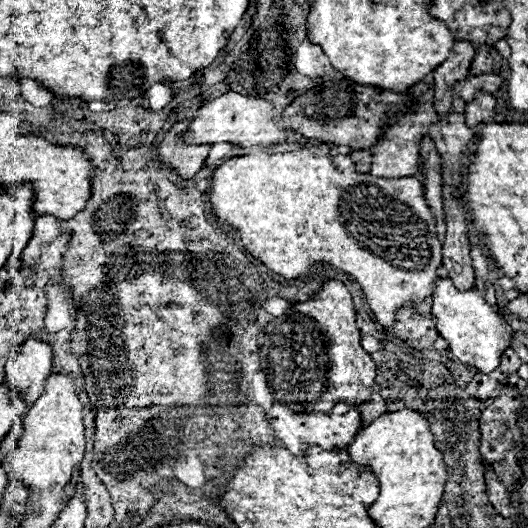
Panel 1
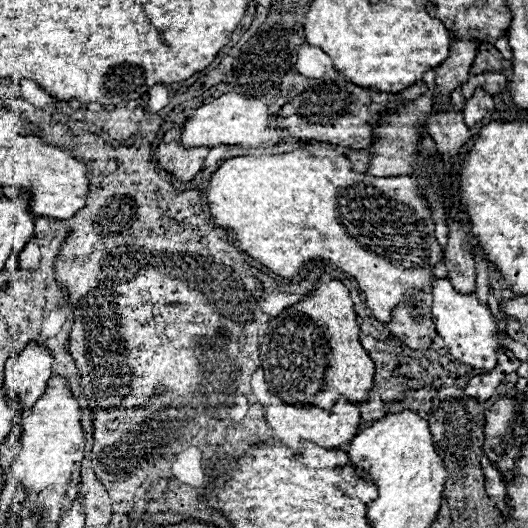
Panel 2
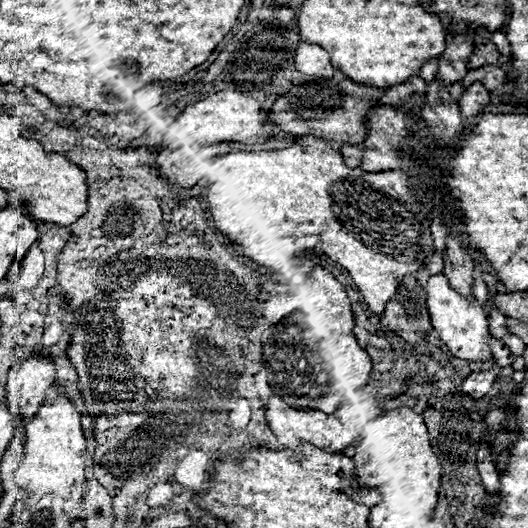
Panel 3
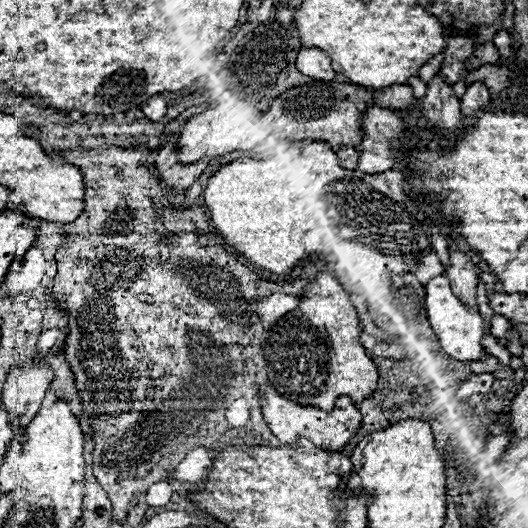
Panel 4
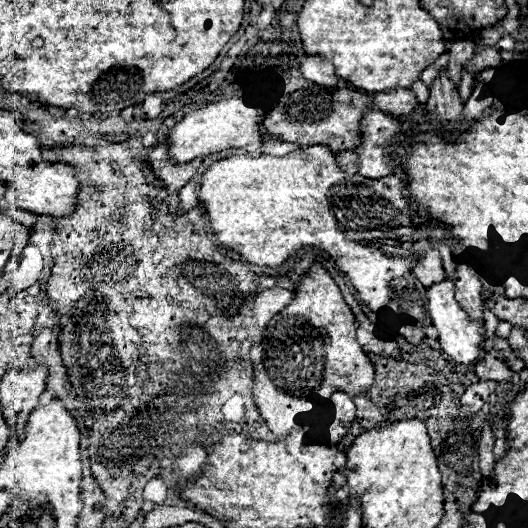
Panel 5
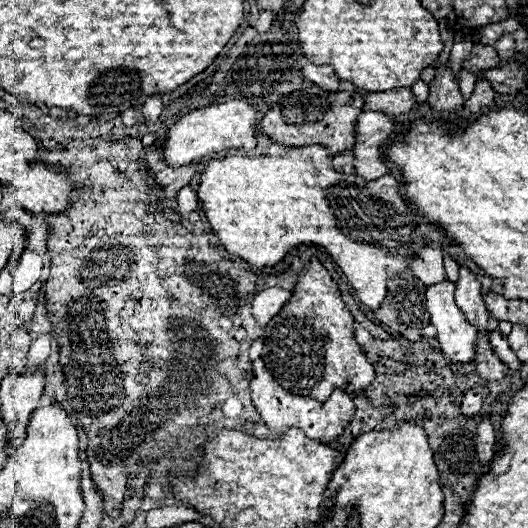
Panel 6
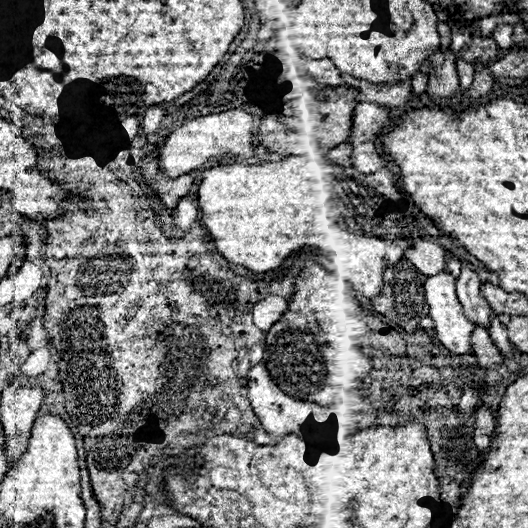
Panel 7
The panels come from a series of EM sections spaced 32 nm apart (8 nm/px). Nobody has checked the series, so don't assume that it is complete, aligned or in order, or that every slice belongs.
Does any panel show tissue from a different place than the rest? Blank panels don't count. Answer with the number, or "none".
none

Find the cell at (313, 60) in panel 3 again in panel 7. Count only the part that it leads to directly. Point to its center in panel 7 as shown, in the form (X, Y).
(324, 70)

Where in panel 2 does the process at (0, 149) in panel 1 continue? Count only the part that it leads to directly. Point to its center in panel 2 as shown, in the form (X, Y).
(57, 184)

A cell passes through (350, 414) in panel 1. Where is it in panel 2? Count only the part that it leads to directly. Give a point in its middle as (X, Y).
(328, 429)

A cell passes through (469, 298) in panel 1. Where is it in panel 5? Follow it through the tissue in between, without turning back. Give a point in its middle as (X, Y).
(461, 339)

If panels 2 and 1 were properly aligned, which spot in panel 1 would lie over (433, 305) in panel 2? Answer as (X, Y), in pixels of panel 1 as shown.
(433, 305)

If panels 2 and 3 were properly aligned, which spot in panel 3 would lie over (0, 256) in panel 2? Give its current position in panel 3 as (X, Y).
(3, 261)

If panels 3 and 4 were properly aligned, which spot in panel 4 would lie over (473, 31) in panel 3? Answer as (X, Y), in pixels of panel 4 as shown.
(473, 32)

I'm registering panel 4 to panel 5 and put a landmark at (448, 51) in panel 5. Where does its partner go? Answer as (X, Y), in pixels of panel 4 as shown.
(445, 47)

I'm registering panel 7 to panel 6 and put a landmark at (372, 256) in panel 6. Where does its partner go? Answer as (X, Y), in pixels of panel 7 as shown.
(371, 248)

